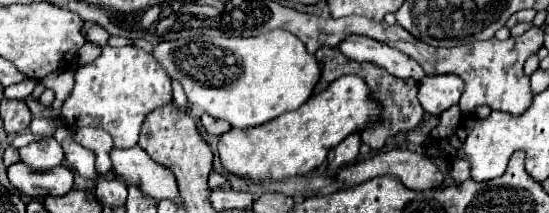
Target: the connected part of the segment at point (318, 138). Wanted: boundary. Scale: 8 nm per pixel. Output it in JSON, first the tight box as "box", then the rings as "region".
{"box":[218,76,380,182],"region":[[[340,76],[324,92],[310,96],[298,110],[286,112],[256,128],[232,128],[218,140],[222,166],[244,180],[282,182],[318,168],[328,152],[348,134],[364,130],[380,116],[380,106],[368,100],[368,86],[360,76]]]}

